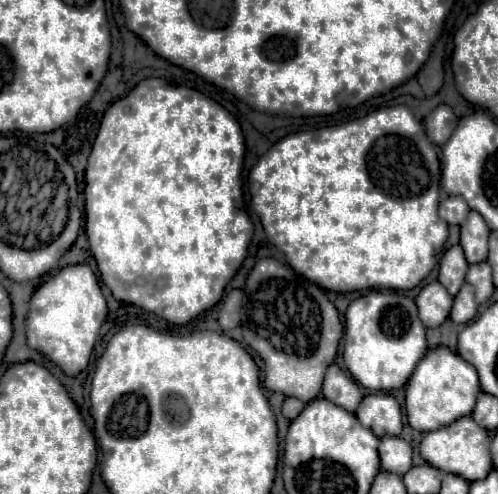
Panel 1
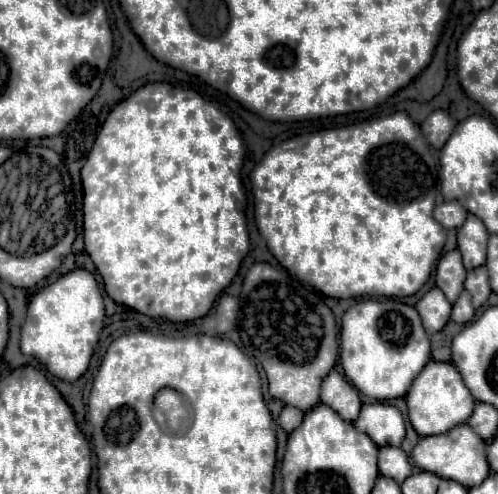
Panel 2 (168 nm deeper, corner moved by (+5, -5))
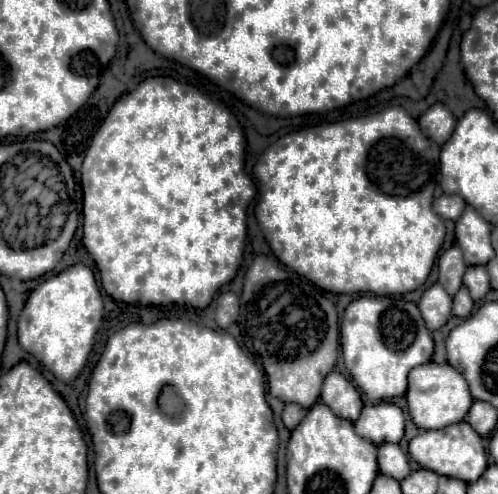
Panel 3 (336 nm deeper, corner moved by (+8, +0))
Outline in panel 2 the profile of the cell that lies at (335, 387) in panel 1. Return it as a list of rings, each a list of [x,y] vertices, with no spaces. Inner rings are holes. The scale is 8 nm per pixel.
[[[331,370],[331,374],[323,380],[321,402],[331,406],[347,422],[353,422],[359,416],[361,408],[359,392],[337,370]]]

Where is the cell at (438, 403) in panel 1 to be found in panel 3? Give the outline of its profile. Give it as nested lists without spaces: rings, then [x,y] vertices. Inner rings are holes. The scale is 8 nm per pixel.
[[[430,361],[412,369],[408,377],[406,401],[414,425],[418,425],[420,429],[444,429],[448,425],[454,425],[456,421],[462,421],[468,415],[472,395],[468,391],[468,383],[456,369],[452,369],[452,365],[438,365]]]

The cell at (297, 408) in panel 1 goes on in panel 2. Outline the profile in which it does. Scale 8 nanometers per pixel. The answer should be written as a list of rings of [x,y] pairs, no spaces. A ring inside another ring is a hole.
[[[285,406],[281,410],[281,416],[279,416],[279,426],[285,430],[285,432],[293,432],[299,424],[303,422],[303,412],[299,408],[293,408],[293,406]]]

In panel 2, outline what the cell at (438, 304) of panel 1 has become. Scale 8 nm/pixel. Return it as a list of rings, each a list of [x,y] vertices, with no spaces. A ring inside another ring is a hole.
[[[431,288],[415,304],[415,308],[419,310],[419,316],[423,318],[423,328],[427,330],[427,334],[439,332],[451,316],[451,302],[447,302],[445,294],[439,288]]]

